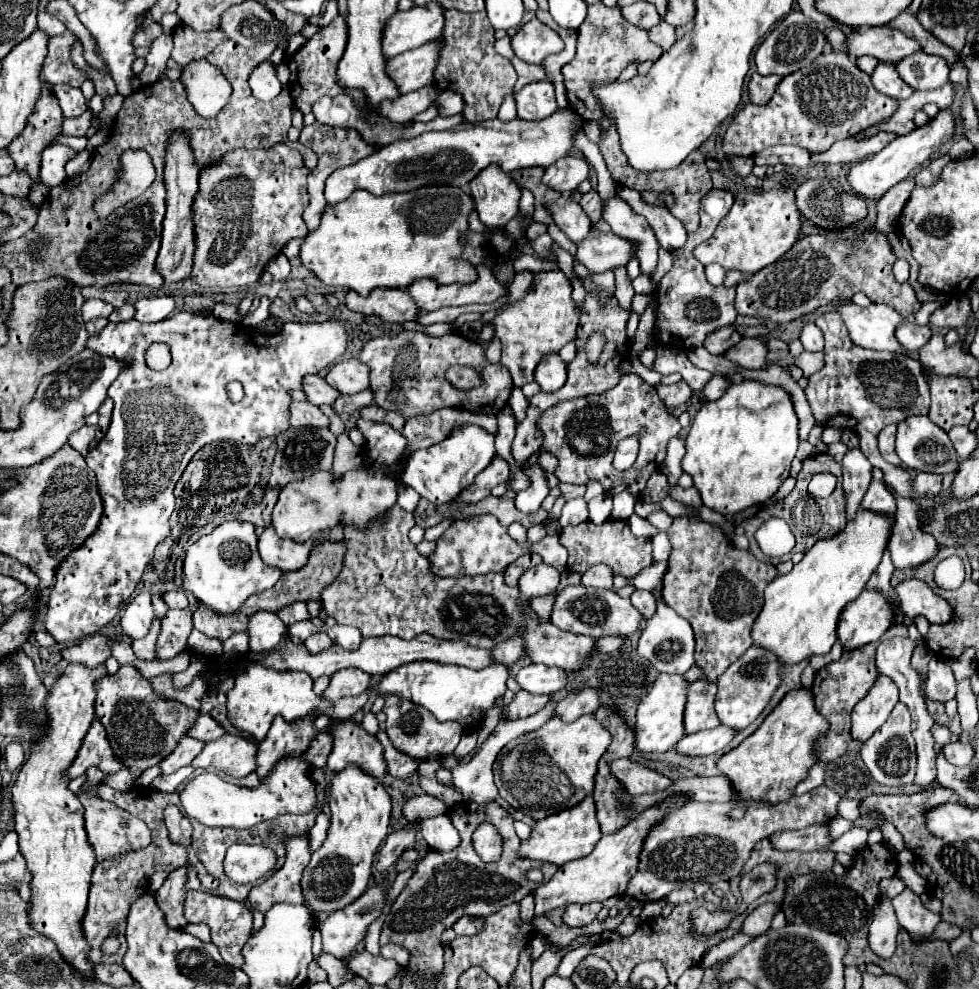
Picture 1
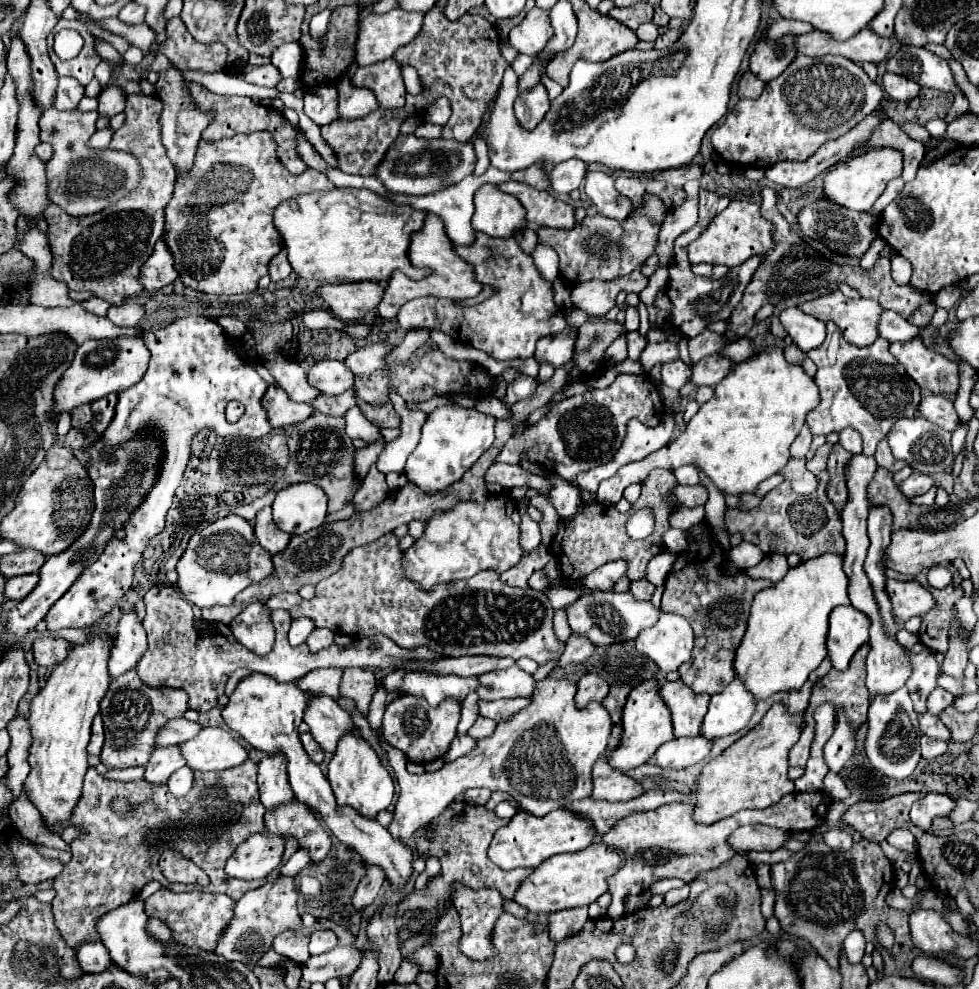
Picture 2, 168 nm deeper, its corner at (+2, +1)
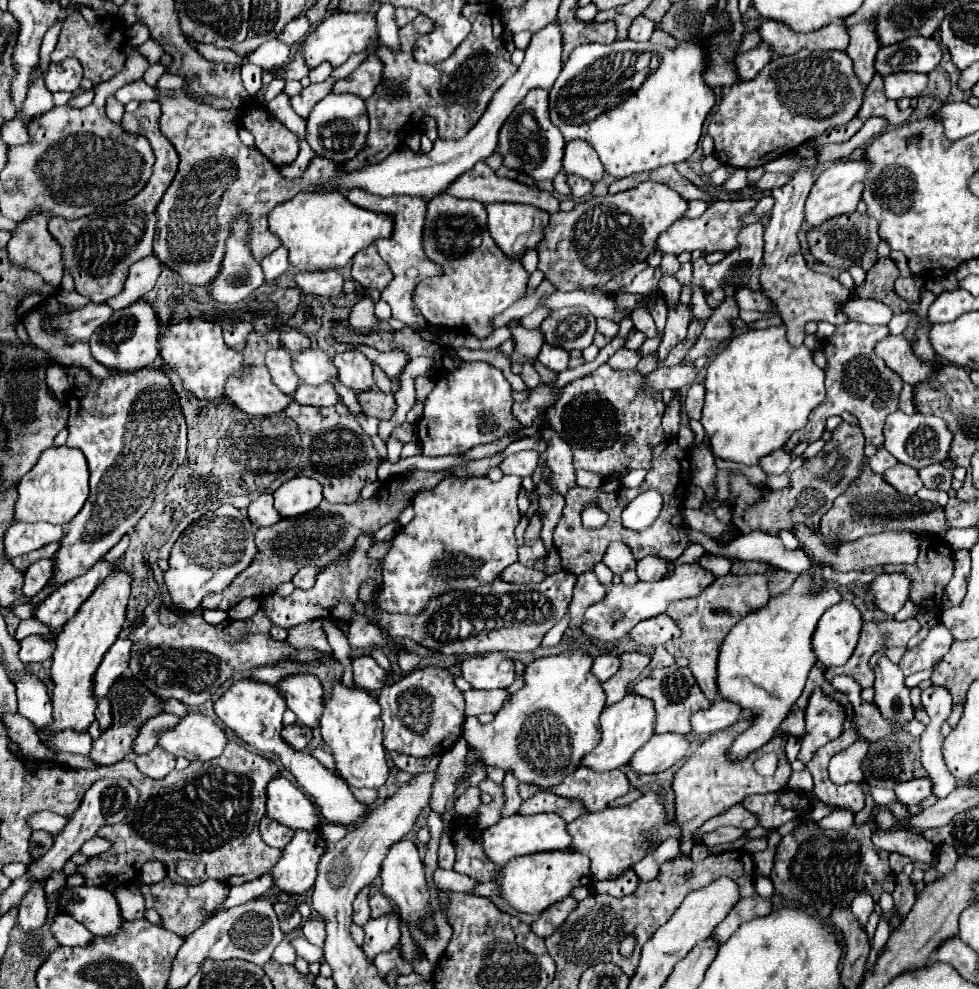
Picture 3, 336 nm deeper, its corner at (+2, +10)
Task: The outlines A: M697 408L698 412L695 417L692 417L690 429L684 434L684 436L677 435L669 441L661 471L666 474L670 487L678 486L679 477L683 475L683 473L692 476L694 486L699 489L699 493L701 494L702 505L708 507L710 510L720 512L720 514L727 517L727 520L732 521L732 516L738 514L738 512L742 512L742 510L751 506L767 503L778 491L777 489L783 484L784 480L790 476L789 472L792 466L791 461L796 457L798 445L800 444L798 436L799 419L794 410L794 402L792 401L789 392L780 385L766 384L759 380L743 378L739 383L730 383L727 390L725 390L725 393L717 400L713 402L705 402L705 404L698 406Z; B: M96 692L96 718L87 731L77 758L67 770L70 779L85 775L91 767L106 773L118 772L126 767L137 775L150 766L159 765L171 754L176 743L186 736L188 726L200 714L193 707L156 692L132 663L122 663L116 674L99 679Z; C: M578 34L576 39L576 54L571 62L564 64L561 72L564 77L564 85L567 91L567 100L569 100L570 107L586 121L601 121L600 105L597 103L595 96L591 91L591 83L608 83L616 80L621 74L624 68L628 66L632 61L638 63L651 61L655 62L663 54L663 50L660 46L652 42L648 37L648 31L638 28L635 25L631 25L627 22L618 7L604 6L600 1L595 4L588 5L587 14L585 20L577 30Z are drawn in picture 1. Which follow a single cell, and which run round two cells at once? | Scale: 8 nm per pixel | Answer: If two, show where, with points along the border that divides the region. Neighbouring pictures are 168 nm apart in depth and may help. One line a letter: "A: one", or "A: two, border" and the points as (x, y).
A: two, border (684, 436), (684, 453), (680, 462), (683, 472)
B: two, border (97, 716), (105, 731), (106, 739), (114, 757), (123, 767)
C: one

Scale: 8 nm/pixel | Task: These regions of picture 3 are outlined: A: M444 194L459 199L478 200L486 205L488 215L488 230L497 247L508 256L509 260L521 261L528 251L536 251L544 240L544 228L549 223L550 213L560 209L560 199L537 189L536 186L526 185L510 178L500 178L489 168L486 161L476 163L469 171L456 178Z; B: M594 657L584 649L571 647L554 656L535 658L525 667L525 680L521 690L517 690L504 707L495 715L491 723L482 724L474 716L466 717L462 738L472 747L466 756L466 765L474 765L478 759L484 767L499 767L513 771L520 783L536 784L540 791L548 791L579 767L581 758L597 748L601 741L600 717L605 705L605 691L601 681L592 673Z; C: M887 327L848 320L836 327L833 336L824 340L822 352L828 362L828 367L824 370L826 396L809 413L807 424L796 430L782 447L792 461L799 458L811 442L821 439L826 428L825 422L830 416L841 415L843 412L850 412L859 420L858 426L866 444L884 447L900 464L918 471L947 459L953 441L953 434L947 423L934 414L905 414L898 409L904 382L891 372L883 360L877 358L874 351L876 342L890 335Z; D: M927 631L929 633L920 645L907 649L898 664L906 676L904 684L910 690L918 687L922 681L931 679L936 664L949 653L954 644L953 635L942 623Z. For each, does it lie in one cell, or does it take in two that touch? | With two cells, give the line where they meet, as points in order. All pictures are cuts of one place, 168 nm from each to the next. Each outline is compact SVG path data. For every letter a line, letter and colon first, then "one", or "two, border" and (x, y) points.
A: two, border (486, 205), (492, 202), (513, 202), (535, 205), (549, 213)
B: one
C: two, border (898, 409), (893, 411), (884, 420), (882, 446)
D: two, border (934, 667), (932, 665), (906, 676)

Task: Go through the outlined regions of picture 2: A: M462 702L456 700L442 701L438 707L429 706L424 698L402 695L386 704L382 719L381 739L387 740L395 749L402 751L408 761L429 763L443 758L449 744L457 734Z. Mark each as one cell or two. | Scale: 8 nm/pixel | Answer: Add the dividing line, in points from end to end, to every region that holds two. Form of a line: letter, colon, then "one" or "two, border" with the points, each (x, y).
A: one

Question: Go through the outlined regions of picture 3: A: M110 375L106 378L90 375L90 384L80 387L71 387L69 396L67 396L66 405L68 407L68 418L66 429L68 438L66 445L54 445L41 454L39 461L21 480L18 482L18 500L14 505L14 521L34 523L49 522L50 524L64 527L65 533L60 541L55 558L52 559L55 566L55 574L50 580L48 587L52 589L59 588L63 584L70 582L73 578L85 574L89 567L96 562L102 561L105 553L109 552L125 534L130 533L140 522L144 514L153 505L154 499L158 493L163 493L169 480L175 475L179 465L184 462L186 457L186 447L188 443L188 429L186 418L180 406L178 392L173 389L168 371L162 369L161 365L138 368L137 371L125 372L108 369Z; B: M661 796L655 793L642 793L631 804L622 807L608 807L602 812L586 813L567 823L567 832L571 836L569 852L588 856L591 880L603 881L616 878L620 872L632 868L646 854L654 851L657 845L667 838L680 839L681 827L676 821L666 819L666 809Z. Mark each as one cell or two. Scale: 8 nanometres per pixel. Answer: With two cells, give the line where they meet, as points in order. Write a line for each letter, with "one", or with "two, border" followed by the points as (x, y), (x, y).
A: two, border (65, 445), (75, 447), (84, 456), (89, 473), (89, 493), (84, 504), (64, 527)
B: one

